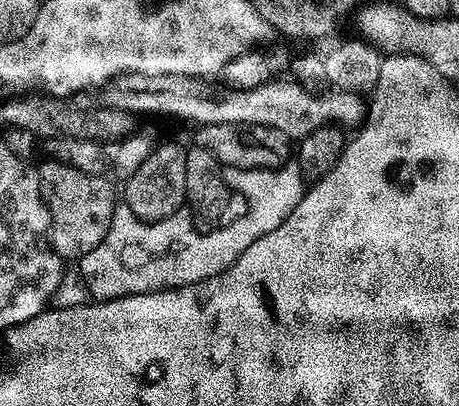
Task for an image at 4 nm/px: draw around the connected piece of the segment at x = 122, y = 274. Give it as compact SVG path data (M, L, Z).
M290 160L275 170L230 170L226 169L223 181L230 191L242 194L249 201L249 211L238 222L225 226L222 230L213 230L204 234L196 230L189 222L177 222L176 217L164 218L161 222L144 222L131 212L131 208L118 204L113 209L109 231L99 248L91 248L87 256L79 260L79 273L89 289L90 299L97 302L111 302L116 298L126 298L132 294L155 294L160 290L176 290L178 286L201 286L229 270L251 248L253 244L267 232L275 232L291 212L295 212L295 204L304 196L307 189L307 178L296 161Z

